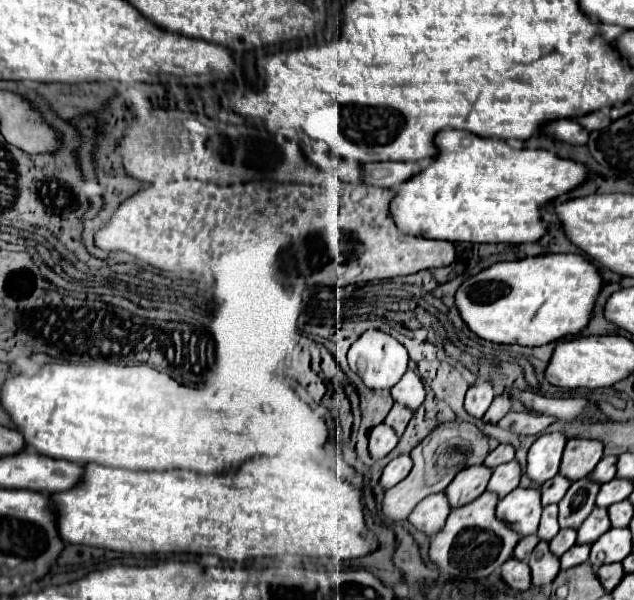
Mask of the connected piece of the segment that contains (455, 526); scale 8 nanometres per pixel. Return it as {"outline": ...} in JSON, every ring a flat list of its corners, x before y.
{"outline":[[483,492,473,502,453,508,441,532,435,534,431,540,429,558,451,576,481,580,493,574,505,560,511,558,511,552,521,538,495,516,497,502,499,496,495,496,495,492]]}

